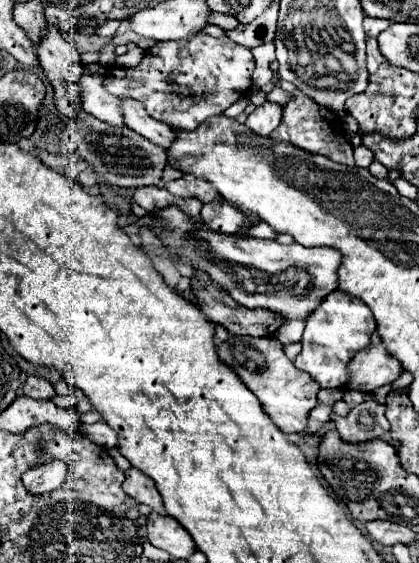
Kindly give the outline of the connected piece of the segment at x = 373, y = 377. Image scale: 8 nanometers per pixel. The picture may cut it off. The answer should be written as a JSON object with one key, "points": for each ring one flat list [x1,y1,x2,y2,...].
{"points":[[380,343,360,349,360,353,356,353,348,363,348,373,350,381,346,389,374,391,396,381,402,373,402,365]]}

